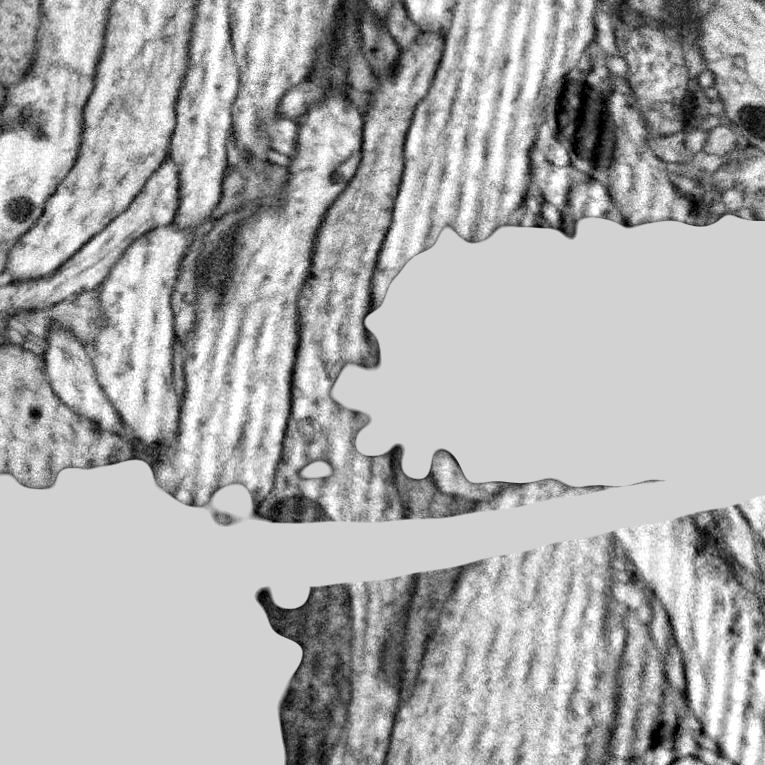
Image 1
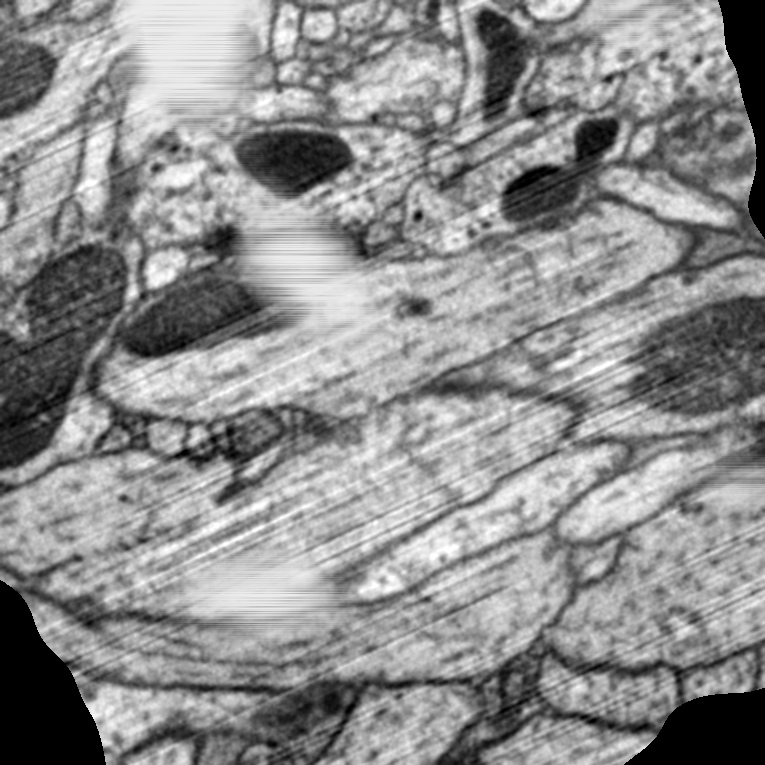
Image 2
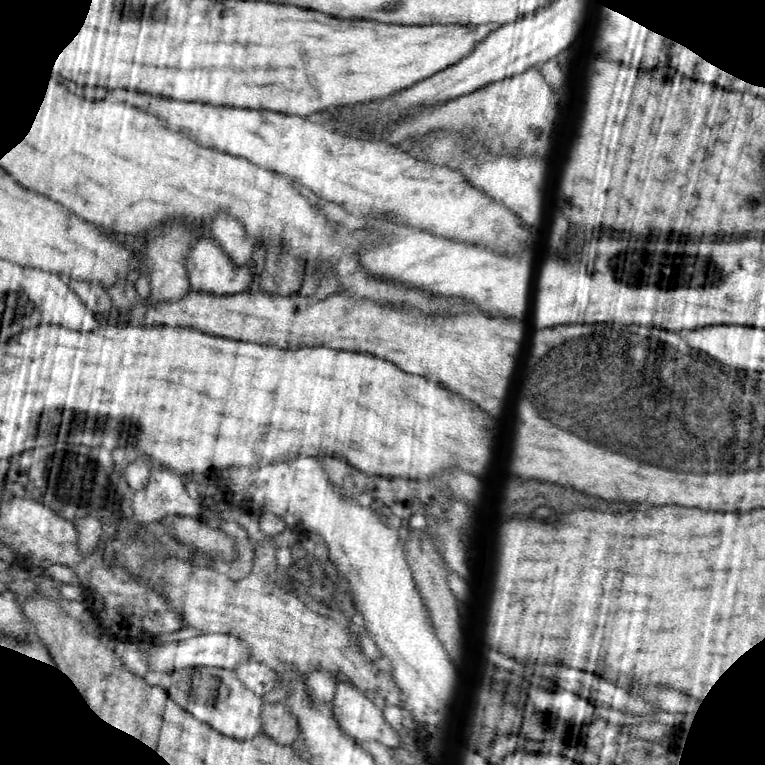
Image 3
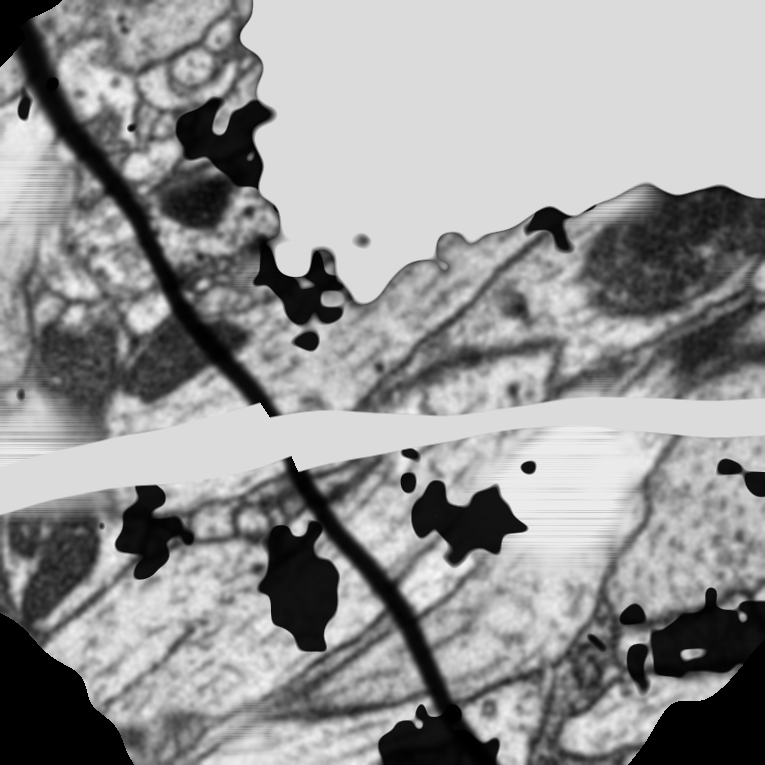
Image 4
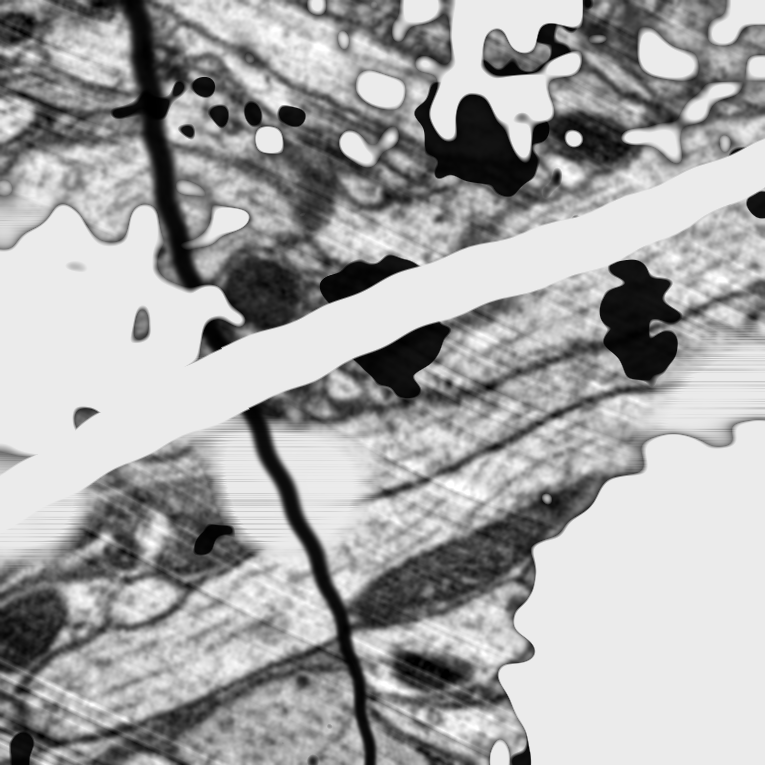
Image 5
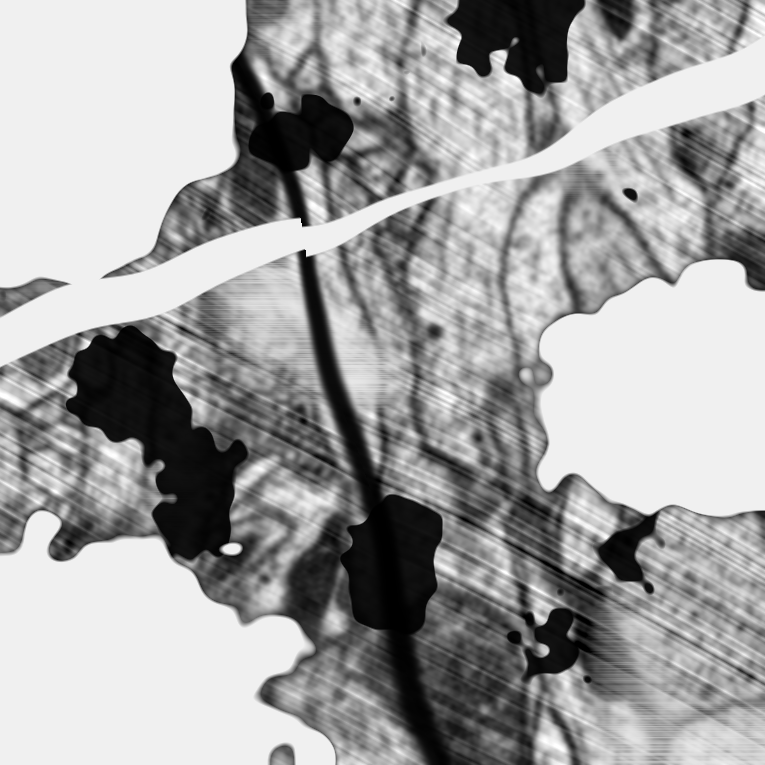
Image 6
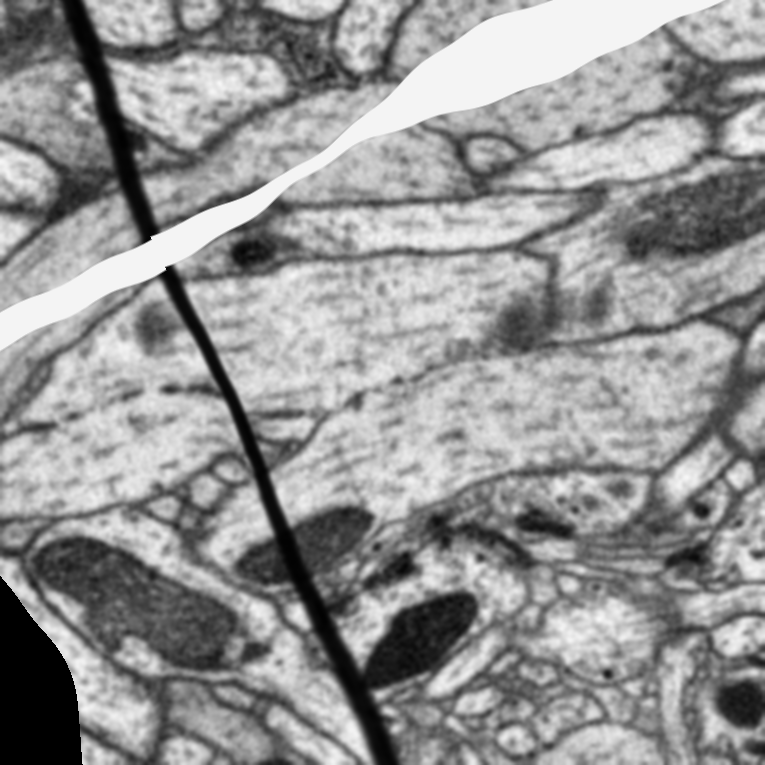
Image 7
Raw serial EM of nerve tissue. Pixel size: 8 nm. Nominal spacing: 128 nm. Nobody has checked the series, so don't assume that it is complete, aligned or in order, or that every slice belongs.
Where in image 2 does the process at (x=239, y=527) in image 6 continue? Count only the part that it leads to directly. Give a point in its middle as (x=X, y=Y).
(x=502, y=57)

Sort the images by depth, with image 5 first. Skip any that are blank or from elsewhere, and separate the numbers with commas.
5, 1, 3, 6, 4, 2, 7

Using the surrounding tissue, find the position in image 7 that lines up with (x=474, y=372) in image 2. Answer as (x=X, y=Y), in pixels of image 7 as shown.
(x=456, y=353)

